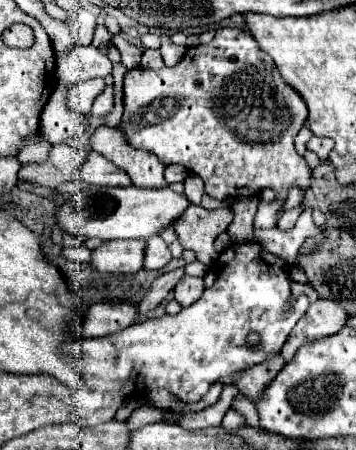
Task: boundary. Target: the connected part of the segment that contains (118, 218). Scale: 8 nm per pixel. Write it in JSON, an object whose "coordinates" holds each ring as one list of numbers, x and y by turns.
{"coordinates":[[90,186,68,202,62,204,58,212,58,226,70,234,100,236,104,240,114,238,150,238,160,234,164,228,174,224,174,218,180,218,190,206,186,194,178,194,172,188,102,188]]}

